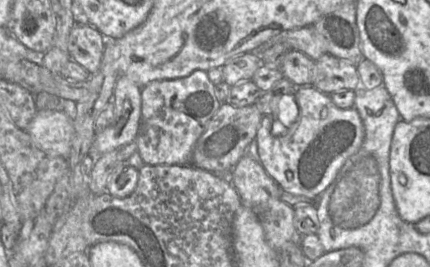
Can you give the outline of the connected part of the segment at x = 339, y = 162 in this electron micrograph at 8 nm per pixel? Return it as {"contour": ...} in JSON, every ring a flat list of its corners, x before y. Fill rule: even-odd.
{"contour":[[311,85,298,87,294,99,299,116,284,134,272,135,272,115,262,116,255,137,258,155,264,170,282,190,317,199,334,181,345,161,358,152,365,130,355,108,335,106,328,94],[286,172,292,173,290,181]]}

